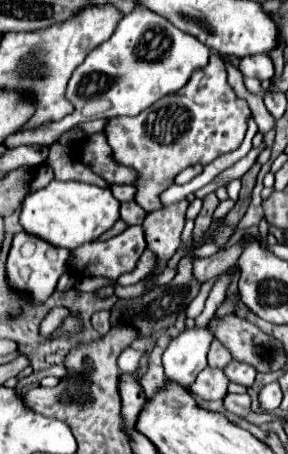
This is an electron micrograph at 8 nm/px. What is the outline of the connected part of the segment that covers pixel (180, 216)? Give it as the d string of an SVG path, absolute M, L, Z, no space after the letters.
M187 200L169 204L163 210L147 214L147 218L143 222L147 248L153 250L159 258L159 266L155 268L155 272L161 272L165 268L167 260L183 246L181 232L183 232L183 224L185 224L187 206L189 206Z

